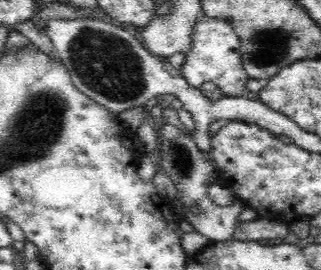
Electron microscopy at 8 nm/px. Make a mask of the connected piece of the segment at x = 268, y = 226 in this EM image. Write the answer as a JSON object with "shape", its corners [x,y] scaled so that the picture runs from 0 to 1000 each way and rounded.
{"shape":[[[838,807],[741,822],[723,867],[741,893],[810,893],[810,885],[888,885],[900,844],[894,830]]]}

